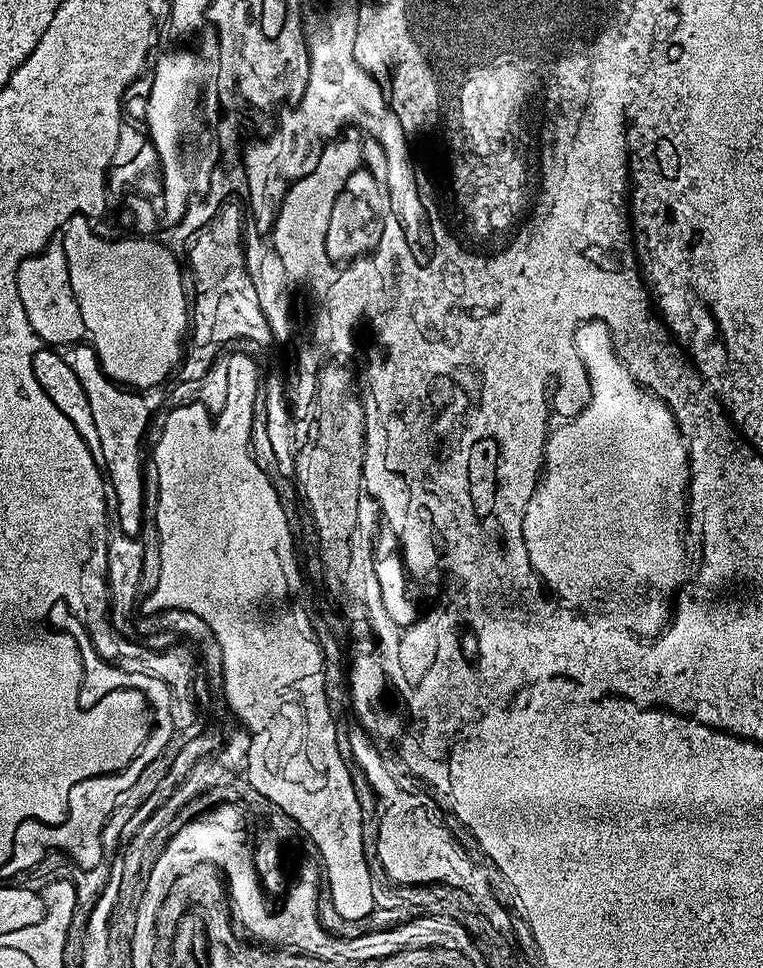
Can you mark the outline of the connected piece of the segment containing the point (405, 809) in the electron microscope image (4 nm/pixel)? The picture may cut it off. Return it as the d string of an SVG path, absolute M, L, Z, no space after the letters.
M363 727L346 736L346 748L351 759L356 759L355 767L372 783L376 796L382 803L388 804L380 816L380 828L376 832L378 854L388 877L401 886L423 886L425 884L442 884L450 888L461 888L474 898L474 902L501 930L507 929L509 909L502 903L494 891L489 877L483 868L468 855L467 851L452 837L450 829L444 825L436 804L420 792L411 792L396 781L394 773L388 769L384 756L372 745L369 733Z

